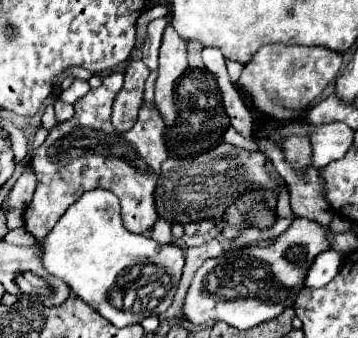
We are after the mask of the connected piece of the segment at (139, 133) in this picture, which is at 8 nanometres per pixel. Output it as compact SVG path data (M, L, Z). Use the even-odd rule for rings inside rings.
M113 72L103 78L99 88L91 88L83 98L75 102L75 116L69 122L57 124L43 146L31 154L31 166L37 174L37 190L27 206L23 218L25 228L39 240L55 226L59 216L77 202L77 198L95 188L111 190L121 202L123 224L135 234L151 230L155 224L153 190L159 178L161 162L167 158L163 146L163 118L157 110L145 102L139 110L139 120L129 132L117 132L111 126L111 106L115 94L123 86L123 74Z

